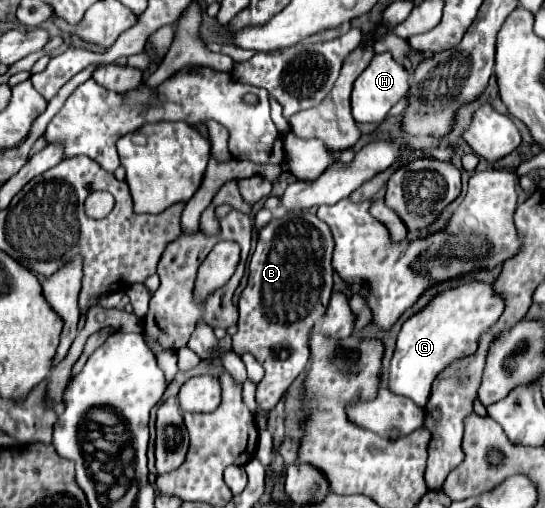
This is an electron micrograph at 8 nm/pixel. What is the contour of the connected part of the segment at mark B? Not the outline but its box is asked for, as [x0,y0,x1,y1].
[232,211,334,411]

